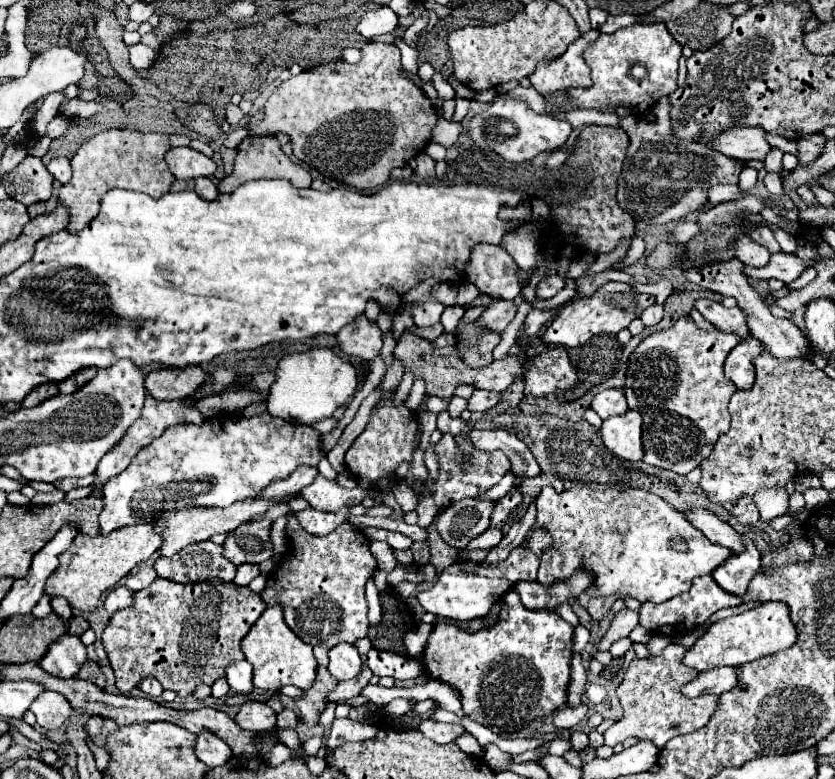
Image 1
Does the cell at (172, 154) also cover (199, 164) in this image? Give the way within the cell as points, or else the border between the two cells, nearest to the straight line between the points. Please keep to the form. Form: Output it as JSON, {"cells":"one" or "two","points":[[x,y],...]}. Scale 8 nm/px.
{"cells":"one","points":[[198,161]]}

